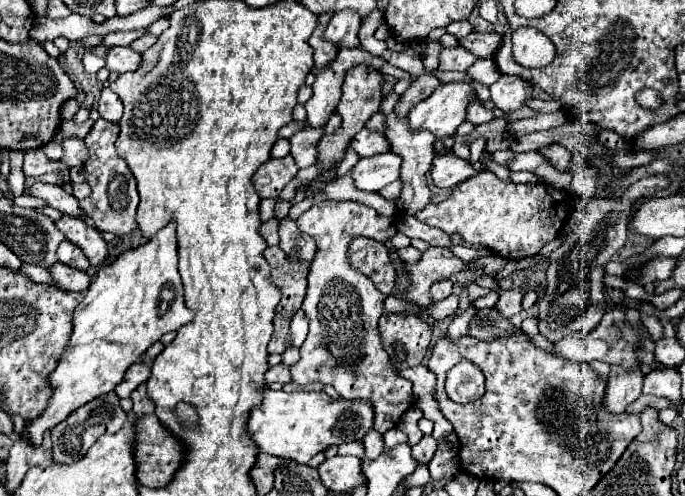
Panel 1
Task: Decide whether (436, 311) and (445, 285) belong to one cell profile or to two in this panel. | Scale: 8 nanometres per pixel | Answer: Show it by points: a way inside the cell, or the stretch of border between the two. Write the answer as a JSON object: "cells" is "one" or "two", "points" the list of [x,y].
{"cells":"two","points":[[431,303],[436,303],[448,299],[453,294]]}

